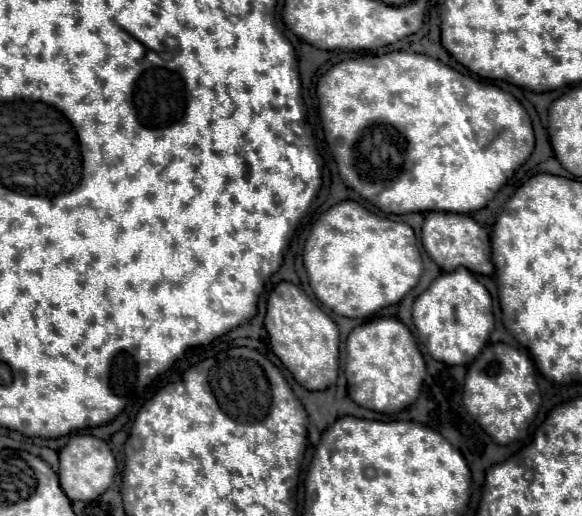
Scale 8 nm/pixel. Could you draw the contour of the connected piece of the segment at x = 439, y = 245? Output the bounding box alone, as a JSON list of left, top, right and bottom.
[422,211,494,275]

